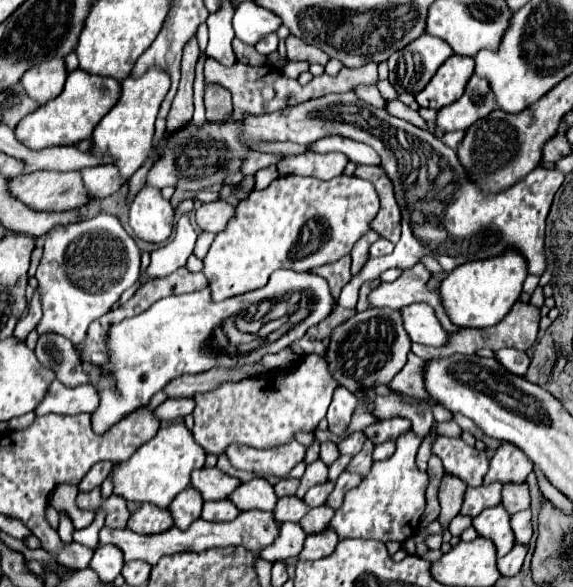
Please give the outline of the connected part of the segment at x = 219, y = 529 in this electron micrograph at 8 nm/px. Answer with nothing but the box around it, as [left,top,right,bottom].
[99,509,281,565]

